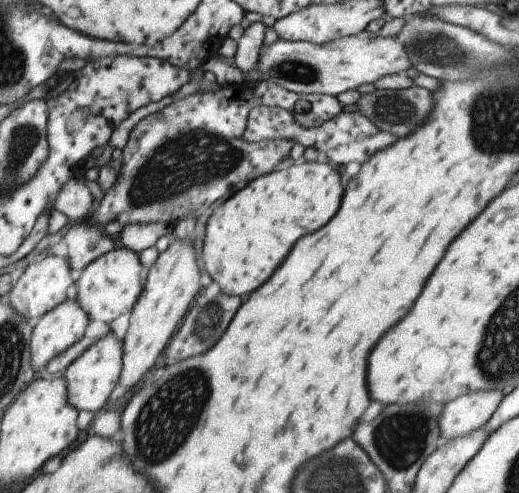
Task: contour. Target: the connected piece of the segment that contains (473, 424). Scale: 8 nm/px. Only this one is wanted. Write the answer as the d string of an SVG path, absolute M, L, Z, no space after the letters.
M483 389L466 392L449 401L438 422L442 438L448 441L483 427L503 397L499 389Z

